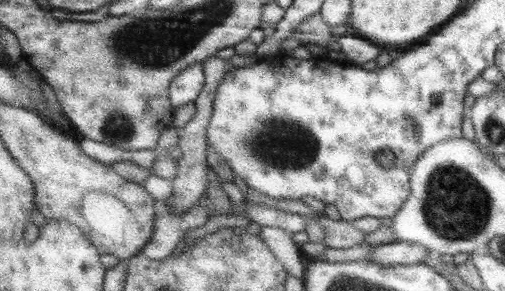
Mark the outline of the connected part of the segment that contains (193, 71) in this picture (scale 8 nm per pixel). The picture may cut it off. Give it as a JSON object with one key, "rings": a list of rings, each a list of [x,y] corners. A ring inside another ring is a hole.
{"rings":[[[205,62],[194,64],[185,69],[171,88],[171,98],[175,107],[182,107],[190,101],[196,102],[207,84]]]}

